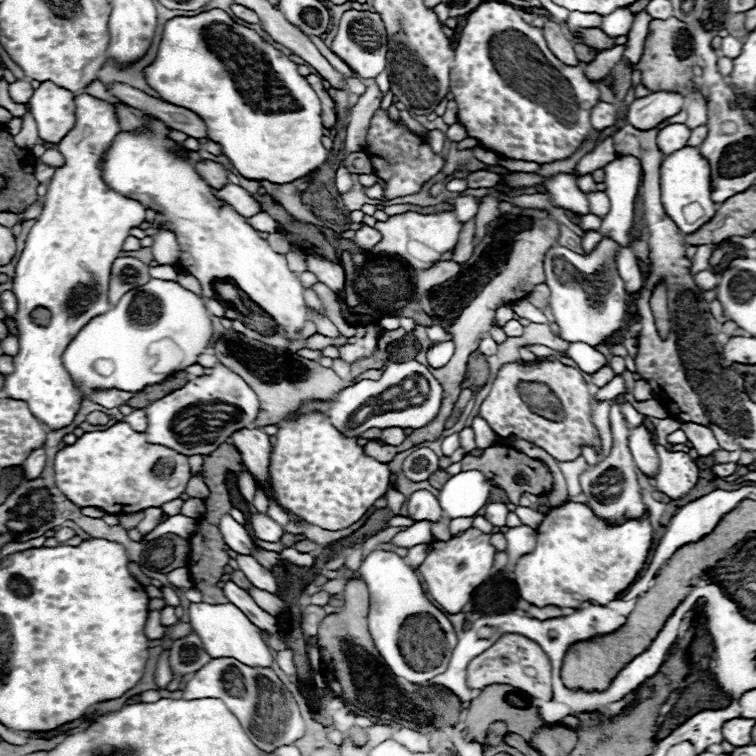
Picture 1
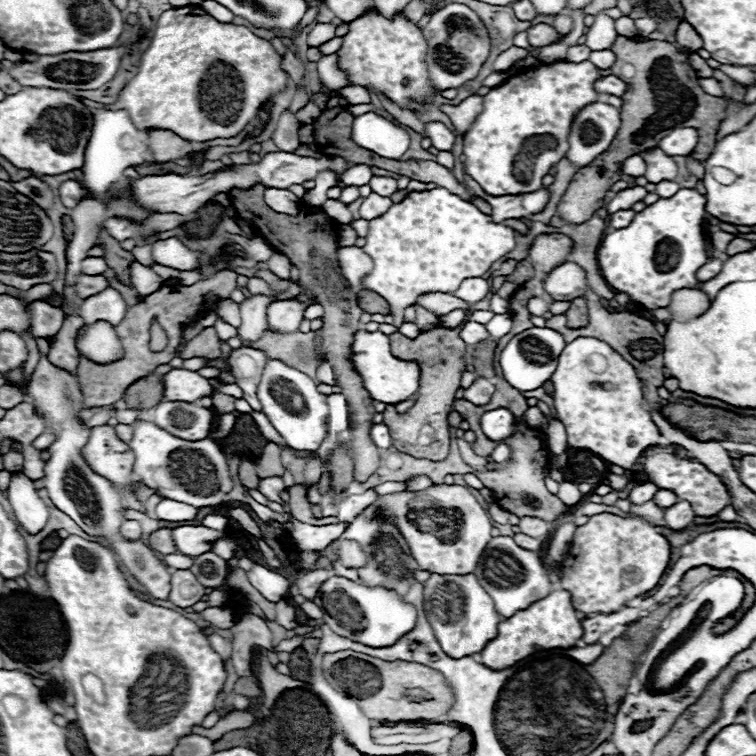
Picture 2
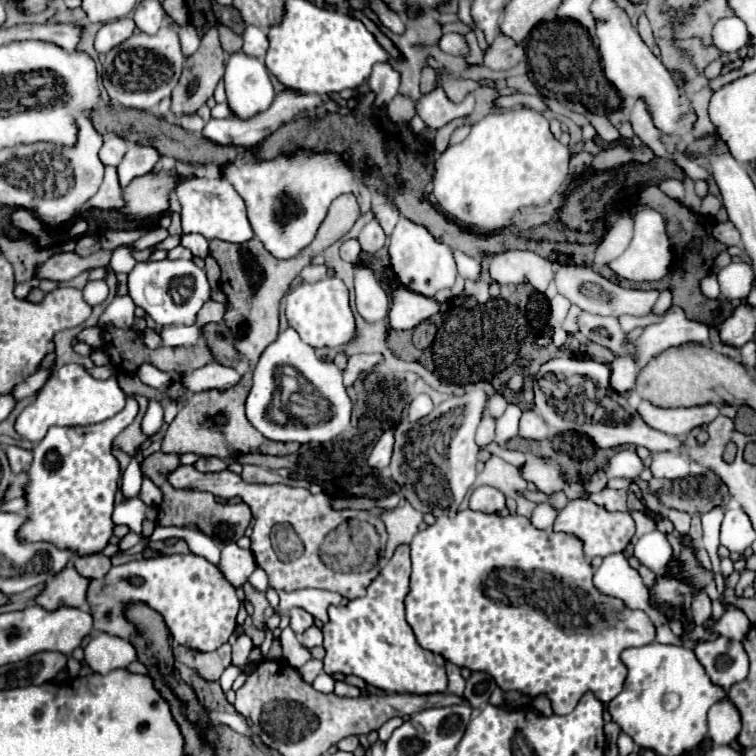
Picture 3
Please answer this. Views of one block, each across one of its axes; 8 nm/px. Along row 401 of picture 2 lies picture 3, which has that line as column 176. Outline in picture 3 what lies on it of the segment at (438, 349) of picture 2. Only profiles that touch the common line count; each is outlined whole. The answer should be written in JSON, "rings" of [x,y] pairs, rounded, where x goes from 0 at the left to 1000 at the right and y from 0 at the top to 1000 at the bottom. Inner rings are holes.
{"rings":[[[331,492],[323,495],[317,508],[299,519],[265,519],[265,521],[251,521],[251,526],[238,537],[230,558],[222,563],[217,582],[214,582],[214,598],[220,601],[262,601],[262,603],[286,603],[286,606],[302,606],[310,608],[320,601],[357,601],[357,603],[378,603],[389,601],[397,587],[392,585],[360,585],[349,579],[328,556],[323,548],[323,529],[331,519],[333,503]],[[283,545],[299,548],[302,558],[296,563],[283,563],[280,558],[272,558],[272,553]]]}

